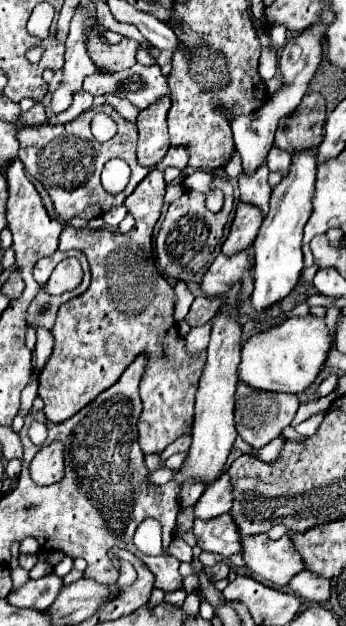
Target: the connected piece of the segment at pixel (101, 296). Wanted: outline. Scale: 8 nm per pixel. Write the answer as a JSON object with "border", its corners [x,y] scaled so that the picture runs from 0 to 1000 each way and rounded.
{"border":[[[477,155],[413,174],[396,187],[396,254],[436,273],[361,318],[367,337],[390,347],[390,363],[367,375],[350,375],[309,364],[240,364],[251,353],[205,350],[205,363],[188,363],[171,379],[171,401],[228,398],[246,404],[263,427],[263,455],[240,471],[211,474],[171,490],[165,513],[147,526],[147,532],[159,532],[159,554],[110,601],[110,633],[130,647],[124,658],[165,679],[211,666],[211,660],[228,660],[286,628],[338,612],[344,599],[402,564],[425,564],[431,580],[416,596],[416,626],[405,626],[413,655],[396,676],[399,708],[419,727],[465,724],[512,698],[546,695],[564,625],[598,577],[592,564],[575,570],[546,570],[535,564],[500,510],[500,458],[460,439],[436,407],[436,372],[465,343],[477,308],[471,276],[448,264],[488,238],[477,196],[488,171],[494,158]]]}

